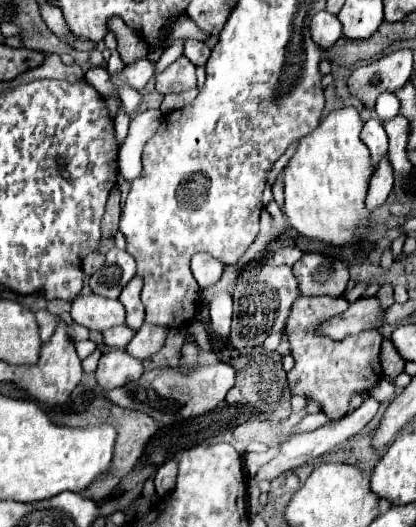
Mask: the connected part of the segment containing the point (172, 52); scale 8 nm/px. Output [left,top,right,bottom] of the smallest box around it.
[155,40,183,75]

